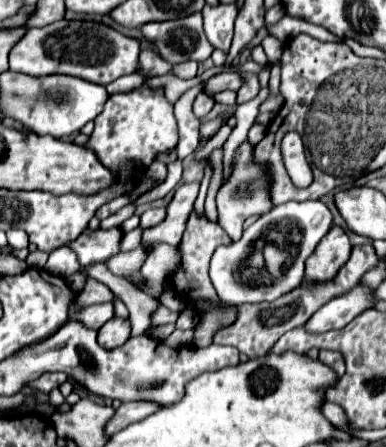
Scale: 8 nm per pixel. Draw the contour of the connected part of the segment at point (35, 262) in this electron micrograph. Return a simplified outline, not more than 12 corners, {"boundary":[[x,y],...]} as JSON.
{"boundary":[[36,249],[26,258],[29,268],[43,269],[48,253]]}

